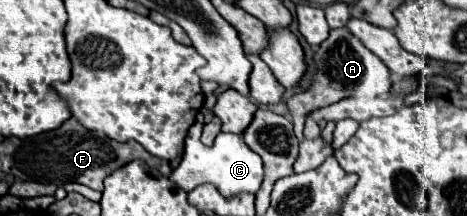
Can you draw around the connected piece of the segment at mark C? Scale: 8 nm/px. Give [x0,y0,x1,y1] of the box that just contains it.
[170,121,264,196]

